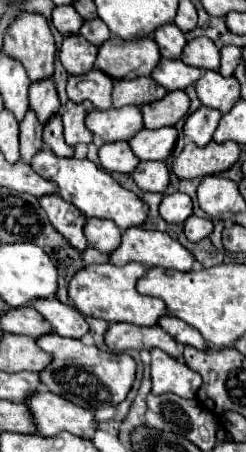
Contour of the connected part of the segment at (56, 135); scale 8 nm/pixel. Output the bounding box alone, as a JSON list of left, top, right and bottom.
[42,113,74,157]

